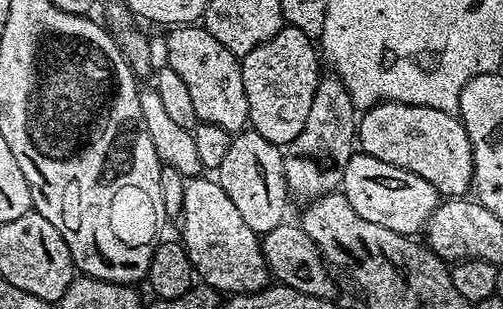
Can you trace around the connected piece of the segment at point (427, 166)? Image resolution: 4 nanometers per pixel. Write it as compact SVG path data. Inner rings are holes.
M381 101L376 107L369 107L358 119L358 147L370 157L378 157L378 161L386 161L390 165L398 165L398 169L406 169L434 185L437 193L444 197L464 197L473 190L472 174L474 173L474 157L472 142L466 133L464 124L456 115L447 115L438 109L390 103Z

